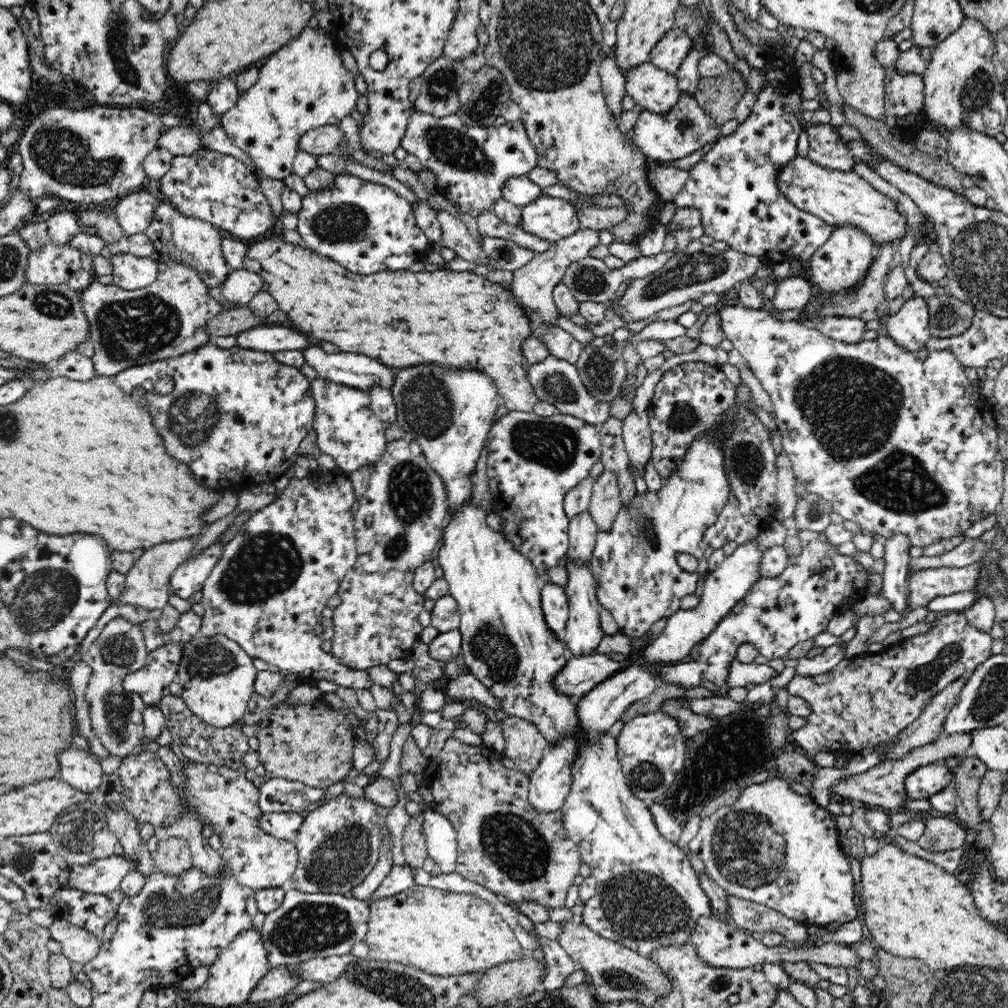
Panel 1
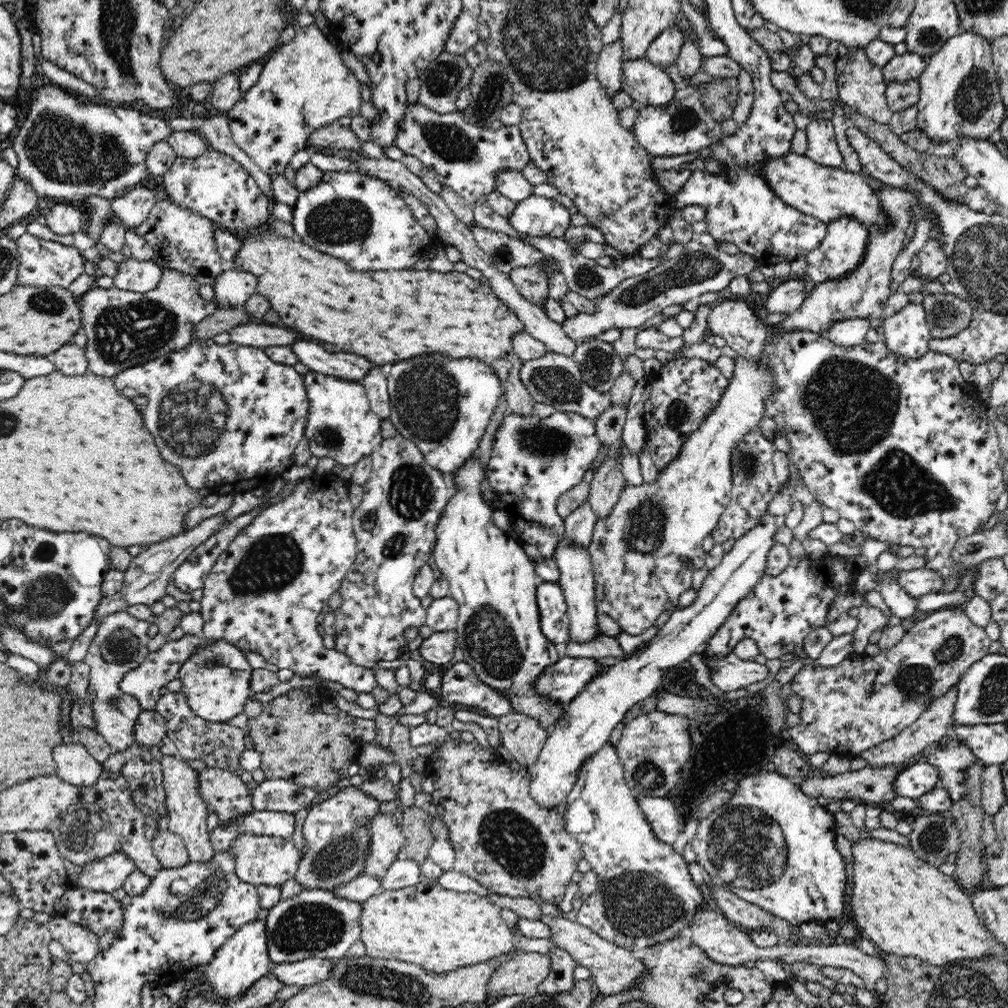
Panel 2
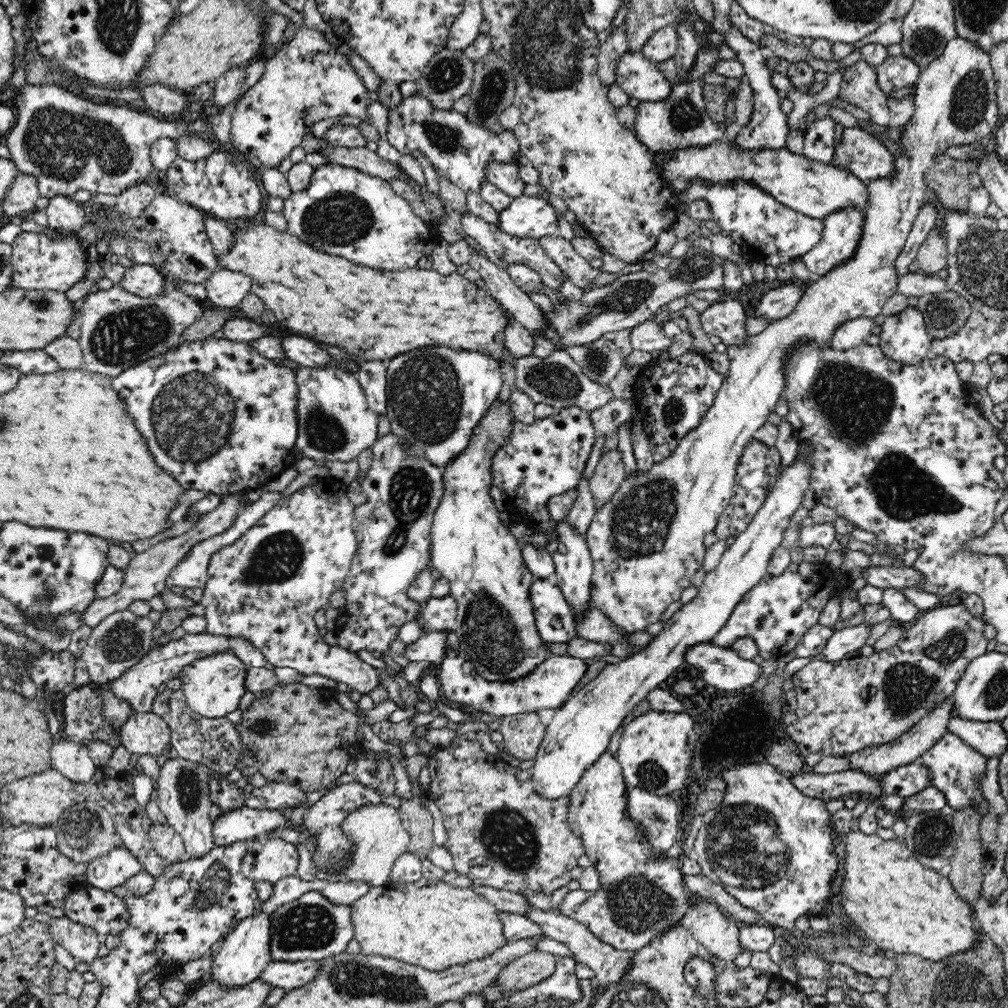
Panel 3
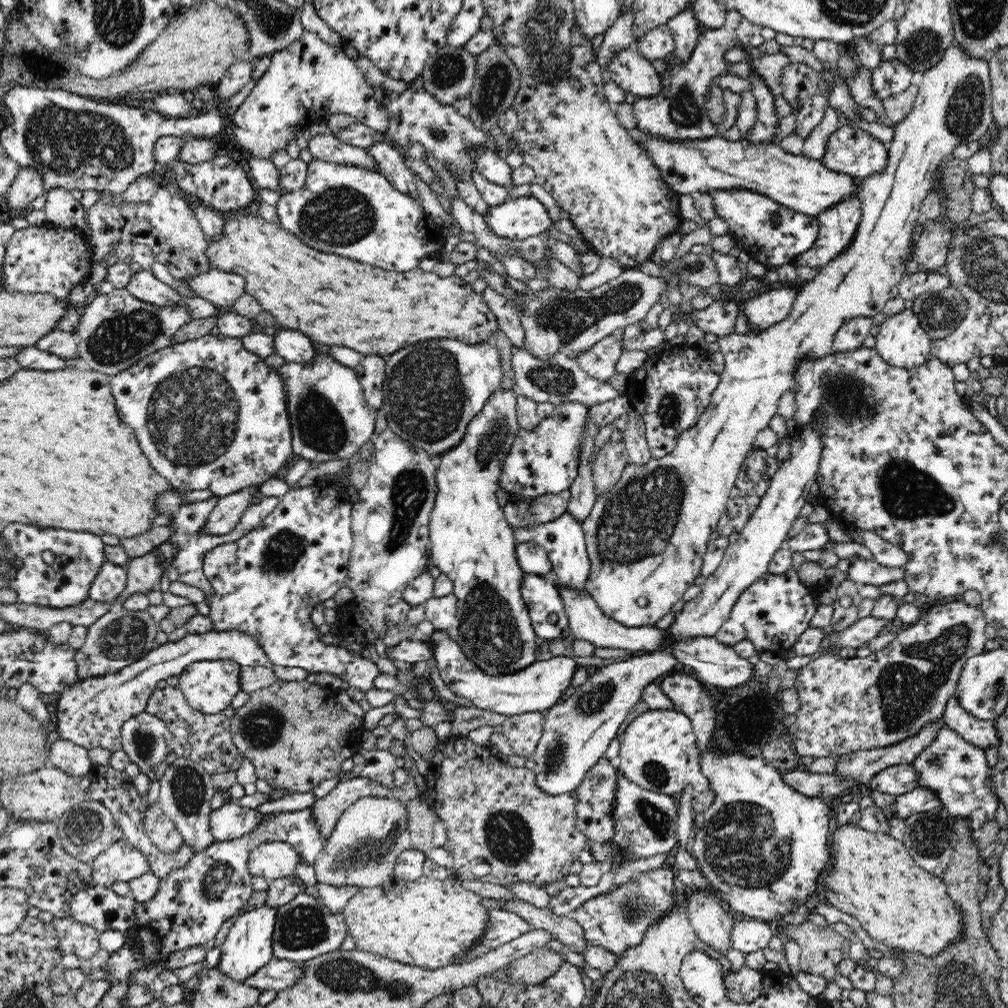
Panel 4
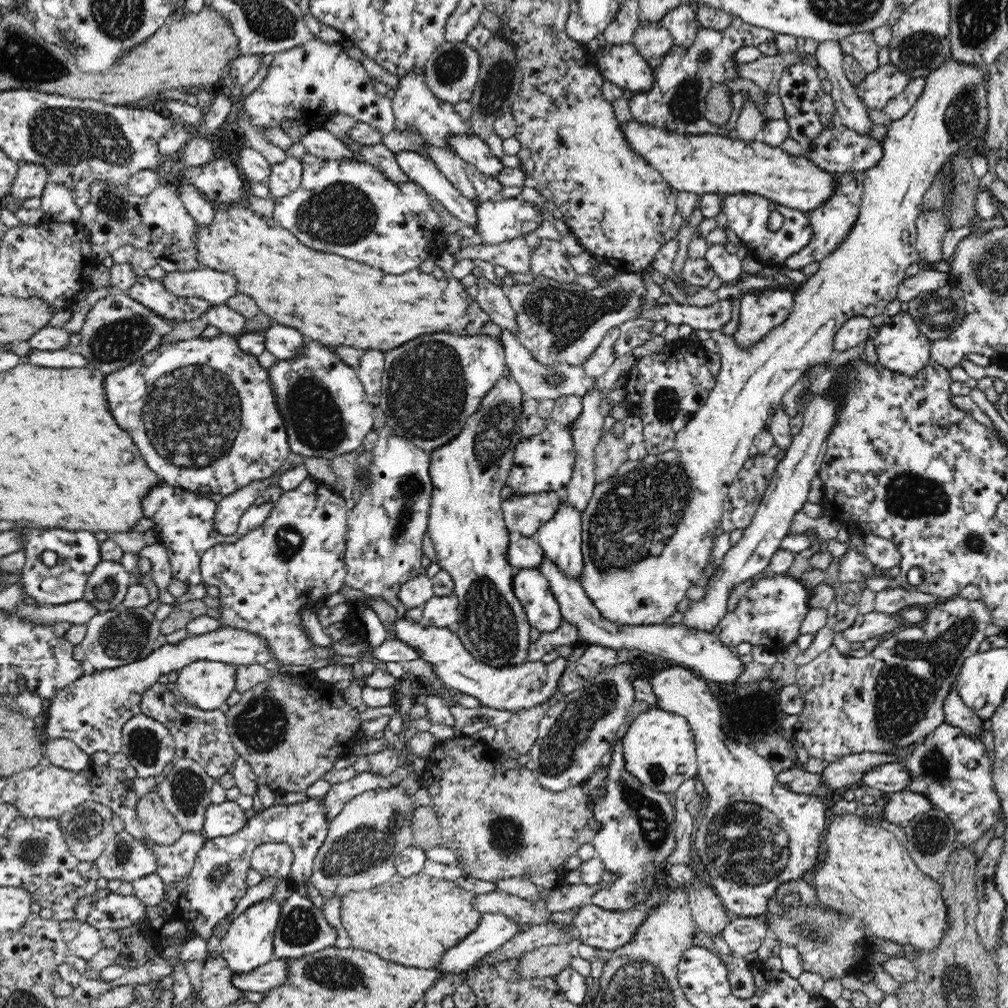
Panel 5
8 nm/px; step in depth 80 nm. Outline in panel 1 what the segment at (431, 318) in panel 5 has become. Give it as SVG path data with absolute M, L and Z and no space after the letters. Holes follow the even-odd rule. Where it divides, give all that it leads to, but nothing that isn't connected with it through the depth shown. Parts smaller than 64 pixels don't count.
M269 232L247 246L242 268L256 272L263 281L262 292L270 294L278 309L286 313L285 325L305 336L332 342L341 352L355 353L398 368L438 362L452 368L484 370L496 383L503 404L510 411L532 412L539 402L526 377L529 363L522 355L521 345L531 336L526 311L507 294L501 284L494 284L472 270L454 272L381 271L372 275L352 273L335 260L319 256L307 247L290 244L276 232Z

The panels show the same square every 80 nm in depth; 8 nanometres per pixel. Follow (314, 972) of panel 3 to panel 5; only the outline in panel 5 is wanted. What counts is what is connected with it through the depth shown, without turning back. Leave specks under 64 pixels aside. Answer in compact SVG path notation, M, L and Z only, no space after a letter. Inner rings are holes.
M273 958L252 972L231 972L232 986L248 992L266 993L274 987L283 986L287 980L288 967L284 959Z

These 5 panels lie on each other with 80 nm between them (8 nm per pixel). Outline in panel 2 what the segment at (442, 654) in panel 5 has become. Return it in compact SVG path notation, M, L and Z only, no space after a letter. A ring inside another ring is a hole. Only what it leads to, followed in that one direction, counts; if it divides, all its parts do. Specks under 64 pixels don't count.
M564 656L546 666L532 686L543 700L568 705L600 673L595 659ZM457 661L446 667L442 674L442 703L462 704L469 708L480 708L494 717L500 718L508 713L518 712L508 701L508 695L502 693L485 682L475 670L464 661Z

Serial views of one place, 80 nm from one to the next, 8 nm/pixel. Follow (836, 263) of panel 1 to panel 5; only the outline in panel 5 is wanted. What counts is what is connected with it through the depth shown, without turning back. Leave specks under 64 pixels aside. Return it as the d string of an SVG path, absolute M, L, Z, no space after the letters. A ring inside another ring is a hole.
M838 172L834 173L834 192L814 211L804 213L810 222L813 231L810 243L802 248L801 252L792 254L784 260L784 265L792 270L798 270L811 262L820 263L825 260L848 237L859 216L860 202L863 194L864 172Z

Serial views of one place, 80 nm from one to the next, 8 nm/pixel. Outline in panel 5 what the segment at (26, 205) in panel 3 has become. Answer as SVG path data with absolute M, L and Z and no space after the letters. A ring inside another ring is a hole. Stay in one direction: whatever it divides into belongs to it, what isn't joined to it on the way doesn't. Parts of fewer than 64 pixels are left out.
M21 162L16 178L13 180L10 194L16 200L39 197L48 181L49 172L45 166L35 162Z

